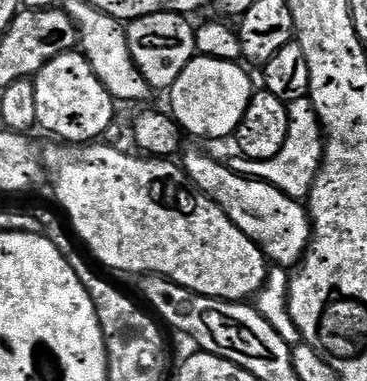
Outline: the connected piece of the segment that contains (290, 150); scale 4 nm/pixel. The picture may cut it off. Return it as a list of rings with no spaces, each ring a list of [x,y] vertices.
[[[305,96],[289,105],[288,137],[285,139],[284,146],[281,147],[279,156],[268,161],[251,161],[235,155],[235,158],[230,158],[229,164],[231,170],[234,173],[240,173],[242,177],[255,177],[258,181],[277,187],[290,197],[303,199],[310,194],[311,184],[319,173],[320,163],[323,161],[324,140],[319,116],[316,115],[315,108],[311,106],[310,96]]]

